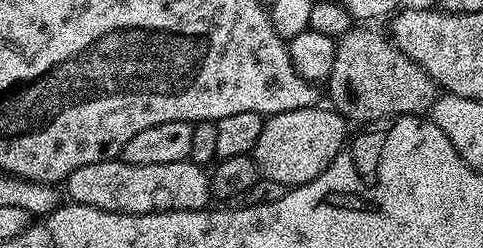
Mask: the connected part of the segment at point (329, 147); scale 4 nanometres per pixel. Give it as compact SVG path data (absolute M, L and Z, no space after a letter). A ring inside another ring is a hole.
M327 106L289 110L266 117L253 153L260 177L272 180L277 186L294 186L316 180L347 143L347 127L348 121Z

